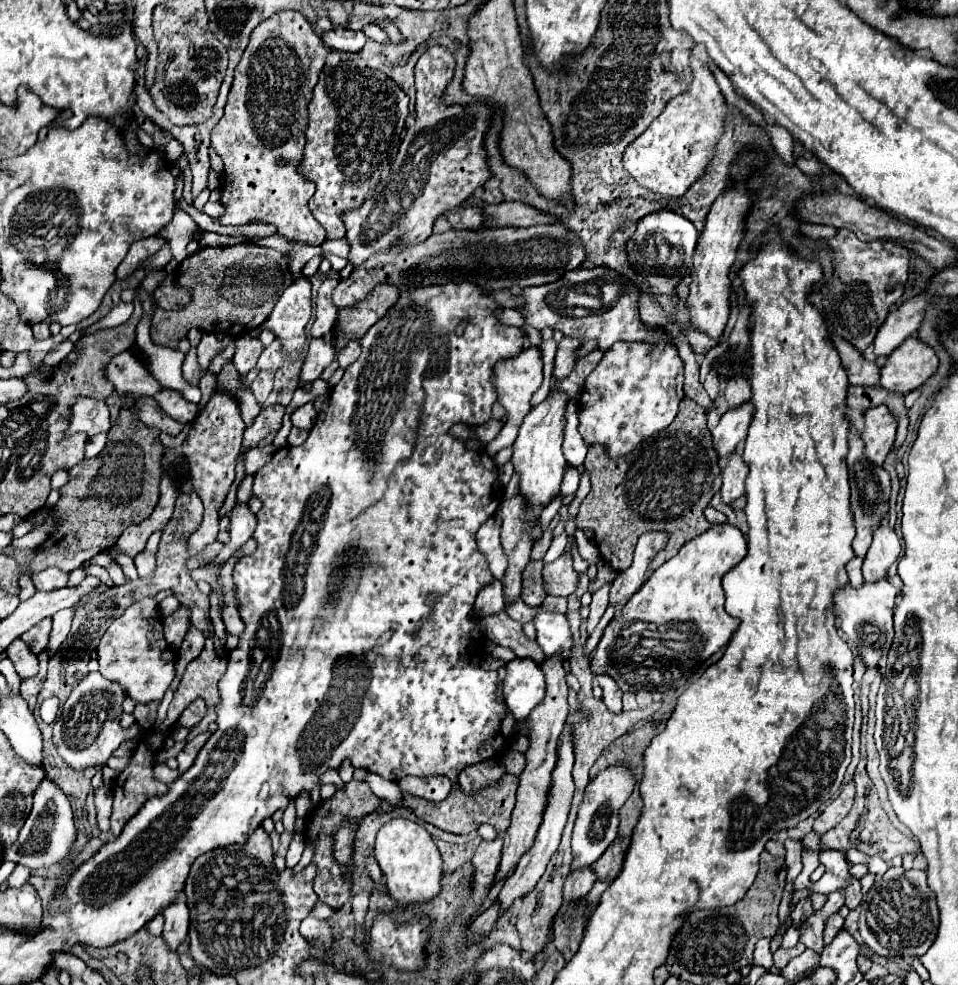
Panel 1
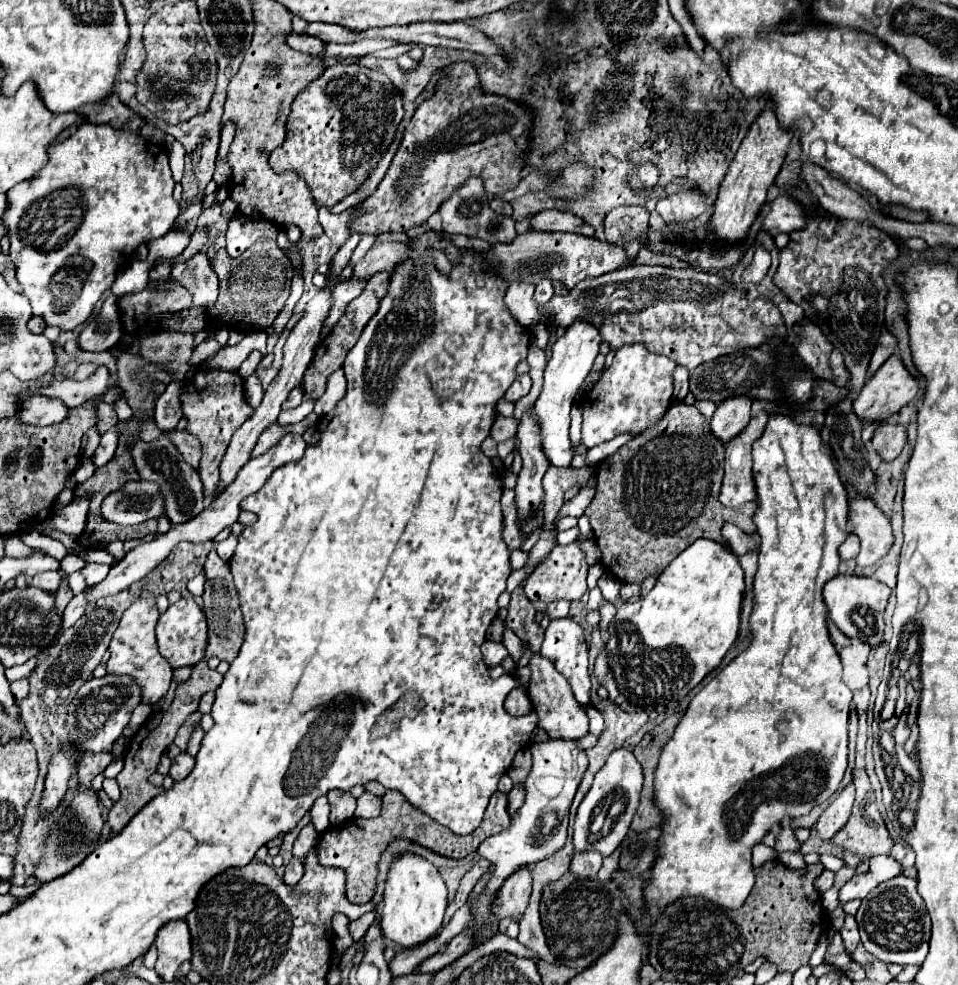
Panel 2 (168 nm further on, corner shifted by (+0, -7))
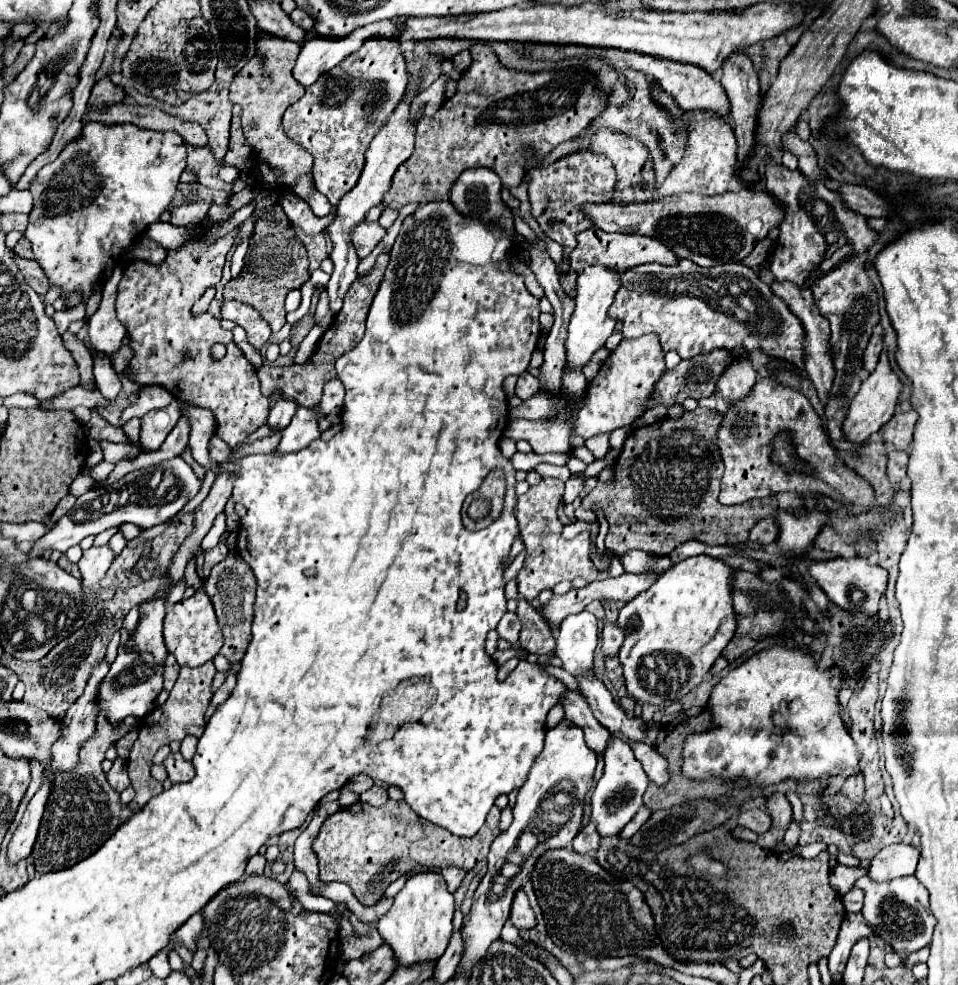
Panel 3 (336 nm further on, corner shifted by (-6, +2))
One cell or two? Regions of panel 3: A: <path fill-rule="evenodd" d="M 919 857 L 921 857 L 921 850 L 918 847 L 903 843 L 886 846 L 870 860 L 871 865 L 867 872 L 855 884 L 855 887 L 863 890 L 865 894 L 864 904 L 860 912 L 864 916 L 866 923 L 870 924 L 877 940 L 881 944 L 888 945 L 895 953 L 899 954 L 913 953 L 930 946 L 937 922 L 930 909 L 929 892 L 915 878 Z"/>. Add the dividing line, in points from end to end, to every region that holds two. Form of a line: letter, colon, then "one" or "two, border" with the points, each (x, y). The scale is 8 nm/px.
A: two, border (867, 872), (869, 877), (875, 881), (885, 881), (902, 875), (914, 875)

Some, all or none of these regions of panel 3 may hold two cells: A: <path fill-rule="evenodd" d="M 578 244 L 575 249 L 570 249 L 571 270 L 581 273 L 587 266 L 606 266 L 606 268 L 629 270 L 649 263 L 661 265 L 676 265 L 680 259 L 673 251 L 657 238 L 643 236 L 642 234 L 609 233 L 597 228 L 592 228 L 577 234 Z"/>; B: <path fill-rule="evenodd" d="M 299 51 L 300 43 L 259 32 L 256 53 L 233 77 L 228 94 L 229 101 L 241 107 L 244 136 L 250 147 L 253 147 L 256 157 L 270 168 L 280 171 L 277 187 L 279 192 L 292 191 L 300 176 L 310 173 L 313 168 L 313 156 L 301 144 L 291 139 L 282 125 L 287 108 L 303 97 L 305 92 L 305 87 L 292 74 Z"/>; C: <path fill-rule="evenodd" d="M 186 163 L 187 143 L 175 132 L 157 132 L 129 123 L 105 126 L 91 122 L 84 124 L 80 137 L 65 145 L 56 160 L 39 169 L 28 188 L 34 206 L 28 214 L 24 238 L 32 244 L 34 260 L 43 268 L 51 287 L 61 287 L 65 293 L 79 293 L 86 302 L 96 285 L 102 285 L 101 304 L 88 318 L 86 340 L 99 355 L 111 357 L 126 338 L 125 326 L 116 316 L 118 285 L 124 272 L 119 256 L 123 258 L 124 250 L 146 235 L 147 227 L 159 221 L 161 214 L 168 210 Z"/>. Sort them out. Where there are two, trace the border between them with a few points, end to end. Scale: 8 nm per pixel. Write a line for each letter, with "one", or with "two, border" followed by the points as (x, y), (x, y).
A: one
B: one
C: two, border (119, 262), (109, 273), (108, 277), (100, 282)

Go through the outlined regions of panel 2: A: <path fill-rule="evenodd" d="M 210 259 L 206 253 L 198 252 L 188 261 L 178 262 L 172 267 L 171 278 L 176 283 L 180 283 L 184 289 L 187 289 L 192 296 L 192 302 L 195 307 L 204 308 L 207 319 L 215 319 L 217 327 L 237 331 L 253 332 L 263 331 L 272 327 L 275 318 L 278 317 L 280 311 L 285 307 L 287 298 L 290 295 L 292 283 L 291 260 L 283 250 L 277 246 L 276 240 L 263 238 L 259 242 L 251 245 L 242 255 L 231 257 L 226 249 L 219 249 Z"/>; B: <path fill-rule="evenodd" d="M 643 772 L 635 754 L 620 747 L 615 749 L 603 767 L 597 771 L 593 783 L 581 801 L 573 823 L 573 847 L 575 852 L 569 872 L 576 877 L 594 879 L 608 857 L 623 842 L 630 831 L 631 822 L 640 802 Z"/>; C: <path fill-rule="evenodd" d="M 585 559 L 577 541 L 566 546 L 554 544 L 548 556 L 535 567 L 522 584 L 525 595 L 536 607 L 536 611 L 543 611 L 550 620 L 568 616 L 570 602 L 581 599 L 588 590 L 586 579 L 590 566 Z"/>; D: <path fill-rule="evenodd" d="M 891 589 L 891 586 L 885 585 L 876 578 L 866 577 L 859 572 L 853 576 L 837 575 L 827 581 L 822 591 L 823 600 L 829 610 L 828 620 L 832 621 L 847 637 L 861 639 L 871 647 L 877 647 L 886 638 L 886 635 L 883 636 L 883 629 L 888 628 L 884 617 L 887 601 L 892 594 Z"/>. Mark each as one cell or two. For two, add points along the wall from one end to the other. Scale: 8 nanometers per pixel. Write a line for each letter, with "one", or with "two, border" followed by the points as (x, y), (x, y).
A: two, border (210, 259), (209, 264), (217, 277), (217, 295), (215, 300), (203, 307)
B: two, border (575, 852), (598, 851), (604, 857)
C: two, border (570, 601), (560, 598), (549, 602), (541, 610)
D: one

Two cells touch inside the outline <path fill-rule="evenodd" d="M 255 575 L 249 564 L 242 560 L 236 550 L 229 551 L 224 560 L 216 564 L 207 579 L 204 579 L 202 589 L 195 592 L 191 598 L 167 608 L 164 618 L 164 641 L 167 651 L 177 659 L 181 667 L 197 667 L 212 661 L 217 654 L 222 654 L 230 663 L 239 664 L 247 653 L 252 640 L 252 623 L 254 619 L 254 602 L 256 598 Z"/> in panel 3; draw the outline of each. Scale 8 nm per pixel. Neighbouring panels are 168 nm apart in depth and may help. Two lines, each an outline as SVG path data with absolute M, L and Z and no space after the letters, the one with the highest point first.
M236 550L229 551L228 556L211 569L211 573L207 579L204 579L204 585L202 585L202 589L211 599L218 624L224 635L224 644L219 654L222 654L231 665L242 661L252 640L256 585L257 581L249 564L242 560Z
M200 589L191 598L167 608L164 618L164 641L167 651L177 659L181 667L197 667L212 661L224 644L224 635L217 621L211 599Z

